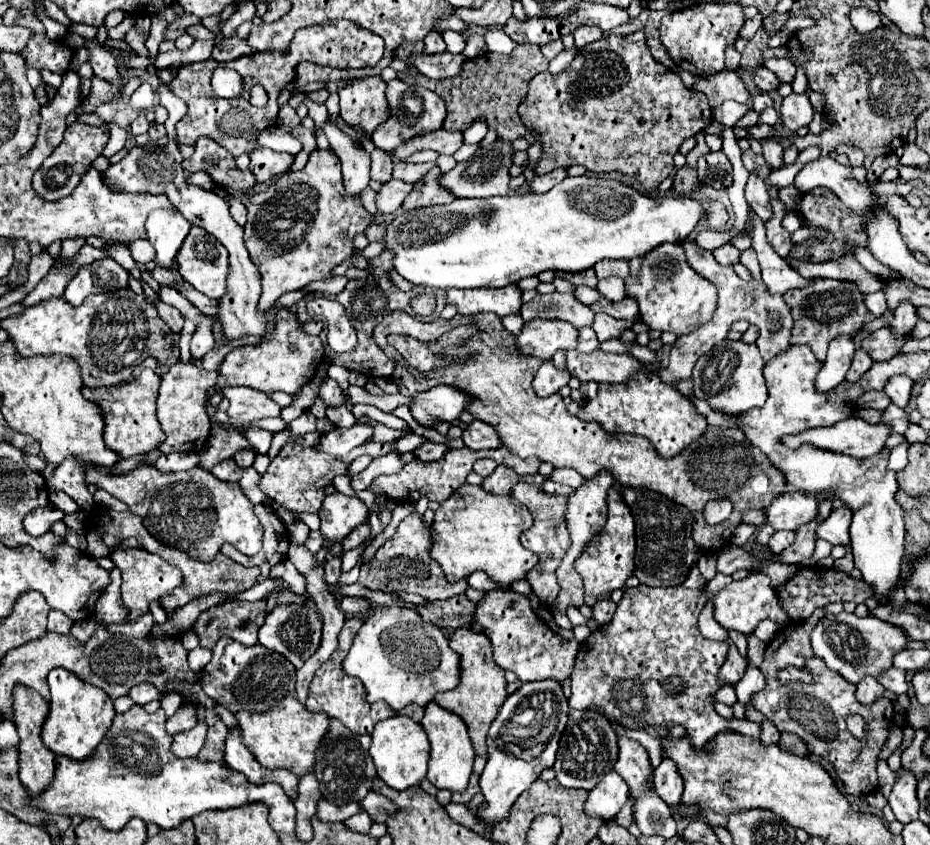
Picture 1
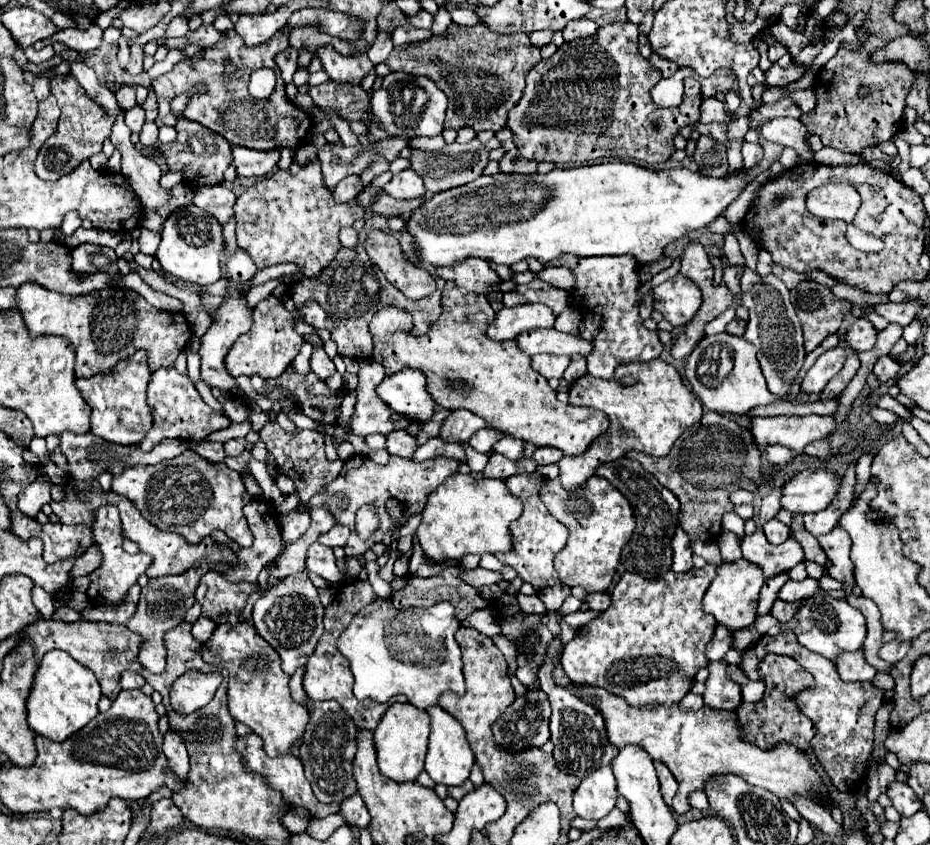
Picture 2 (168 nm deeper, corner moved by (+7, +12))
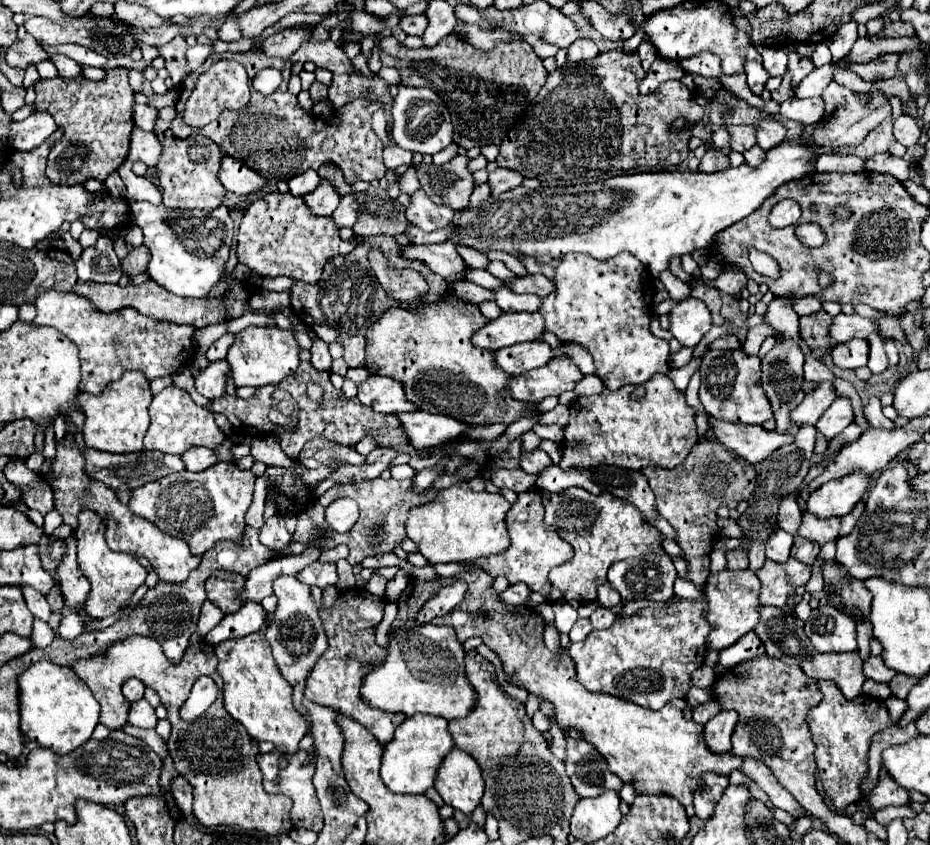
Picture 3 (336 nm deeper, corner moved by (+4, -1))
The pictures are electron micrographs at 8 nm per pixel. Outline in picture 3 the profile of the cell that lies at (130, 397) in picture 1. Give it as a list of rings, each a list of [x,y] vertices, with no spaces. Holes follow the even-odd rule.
[[[138,370],[124,372],[120,380],[110,382],[100,394],[80,392],[78,402],[86,416],[86,422],[82,428],[86,446],[92,446],[104,452],[116,452],[116,454],[142,450],[142,438],[150,426],[150,418],[148,418],[150,400],[152,400],[150,384],[146,376]]]

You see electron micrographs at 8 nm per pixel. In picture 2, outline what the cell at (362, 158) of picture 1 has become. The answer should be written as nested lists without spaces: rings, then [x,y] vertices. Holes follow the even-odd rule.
[[[349,175],[345,177],[343,181],[337,183],[335,191],[333,191],[333,199],[337,203],[349,203],[351,199],[355,199],[363,189],[363,183],[361,183],[361,177],[357,175]]]

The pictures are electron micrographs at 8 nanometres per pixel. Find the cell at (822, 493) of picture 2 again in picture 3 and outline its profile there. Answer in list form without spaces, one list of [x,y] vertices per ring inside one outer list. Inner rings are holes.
[[[862,472],[848,474],[840,480],[830,480],[810,494],[806,500],[806,512],[816,518],[846,516],[858,500],[862,500],[868,488],[868,476]]]

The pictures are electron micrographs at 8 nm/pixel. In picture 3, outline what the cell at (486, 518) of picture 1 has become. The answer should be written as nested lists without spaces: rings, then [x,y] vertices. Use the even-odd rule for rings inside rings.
[[[468,482],[454,484],[440,492],[436,502],[428,502],[408,516],[406,534],[430,564],[472,562],[482,556],[500,554],[510,546],[506,514],[510,504],[502,494],[474,492]]]

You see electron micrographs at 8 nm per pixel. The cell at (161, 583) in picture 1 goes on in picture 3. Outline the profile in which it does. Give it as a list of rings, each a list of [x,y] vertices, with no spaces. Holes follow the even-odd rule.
[[[92,510],[80,512],[78,522],[80,522],[80,526],[74,532],[74,536],[78,538],[78,566],[92,584],[92,590],[86,600],[86,612],[92,618],[108,618],[108,616],[116,614],[130,600],[130,596],[136,592],[138,586],[144,584],[148,570],[138,564],[136,556],[116,554],[108,548],[106,524],[96,512],[92,512]]]

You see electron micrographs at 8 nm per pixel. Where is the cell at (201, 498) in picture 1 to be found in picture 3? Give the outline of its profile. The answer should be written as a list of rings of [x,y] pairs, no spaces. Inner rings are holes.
[[[218,462],[202,472],[190,472],[180,470],[176,474],[170,474],[168,478],[162,478],[160,482],[148,482],[148,486],[140,486],[132,490],[128,508],[146,520],[150,520],[154,526],[158,526],[164,534],[170,534],[172,538],[182,538],[188,542],[192,554],[204,554],[212,546],[216,546],[220,540],[230,540],[234,544],[242,542],[242,534],[246,528],[246,512],[252,504],[252,492],[254,492],[254,474],[242,472],[236,464]]]

